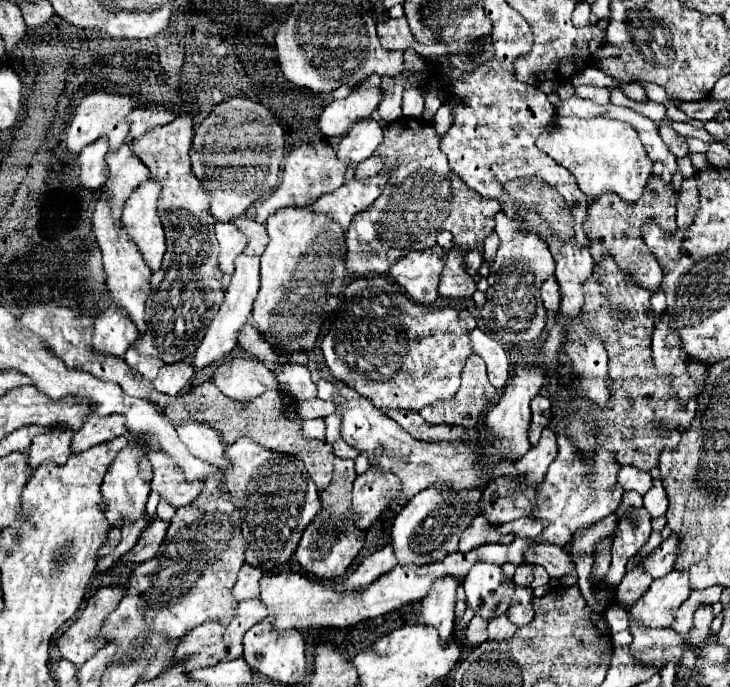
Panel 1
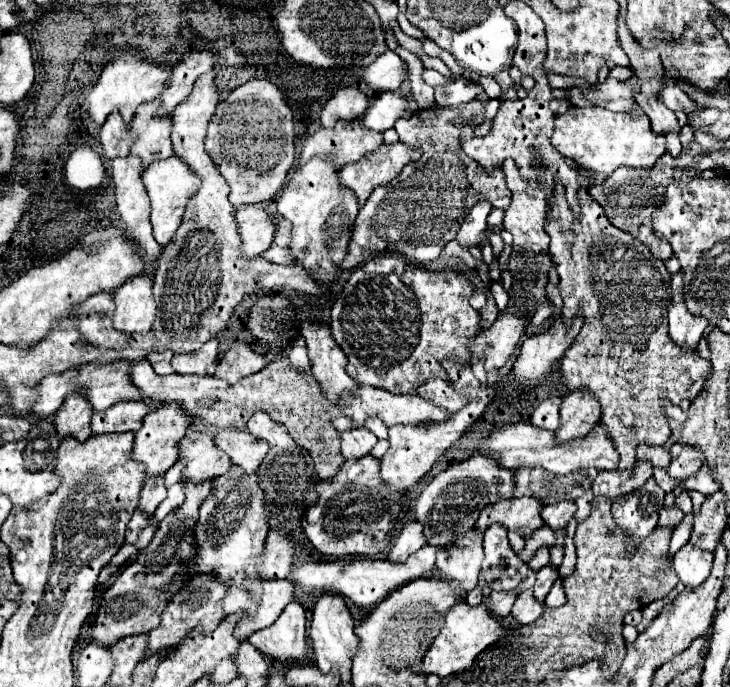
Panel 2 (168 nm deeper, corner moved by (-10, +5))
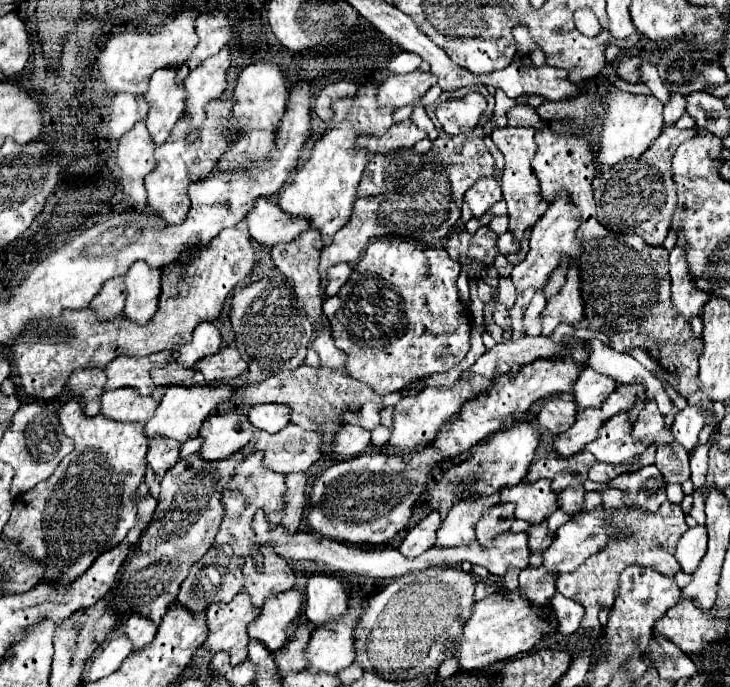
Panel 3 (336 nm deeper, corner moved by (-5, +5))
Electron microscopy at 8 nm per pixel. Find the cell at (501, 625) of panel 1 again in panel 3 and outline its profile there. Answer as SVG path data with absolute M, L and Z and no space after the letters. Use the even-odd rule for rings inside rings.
M527 566L519 574L519 584L521 584L519 588L529 598L529 602L533 606L545 606L545 604L549 604L549 600L557 592L555 580L557 580L557 574L547 572L547 568L543 568L543 566L537 566L537 568Z

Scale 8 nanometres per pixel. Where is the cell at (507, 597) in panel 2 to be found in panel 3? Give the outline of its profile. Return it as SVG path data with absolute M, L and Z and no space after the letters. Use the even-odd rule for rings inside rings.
M509 568L509 570L505 572L505 576L503 576L503 586L505 586L507 590L517 590L517 588L519 588L517 576L519 576L519 568Z

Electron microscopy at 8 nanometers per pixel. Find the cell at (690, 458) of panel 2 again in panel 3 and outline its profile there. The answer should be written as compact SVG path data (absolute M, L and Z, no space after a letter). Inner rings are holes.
M685 406L683 410L677 412L675 422L673 422L673 436L679 444L683 444L687 450L693 450L697 444L697 436L705 424L705 418L701 416L701 406Z

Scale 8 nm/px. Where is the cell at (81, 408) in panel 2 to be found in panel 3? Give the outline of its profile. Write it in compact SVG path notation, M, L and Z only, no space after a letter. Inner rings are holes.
M97 366L75 370L67 382L71 394L79 394L85 398L85 414L87 416L99 414L105 384L107 384L105 368L97 368Z

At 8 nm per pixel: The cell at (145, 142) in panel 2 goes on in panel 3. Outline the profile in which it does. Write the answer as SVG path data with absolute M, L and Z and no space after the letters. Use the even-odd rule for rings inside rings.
M159 68L159 72L151 76L149 90L145 92L149 104L149 116L145 122L157 146L167 140L175 122L185 112L185 86L177 84L175 78L177 68Z

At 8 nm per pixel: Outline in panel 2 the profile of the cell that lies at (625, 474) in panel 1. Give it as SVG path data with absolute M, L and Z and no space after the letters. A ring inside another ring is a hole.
M646 444L638 446L636 458L650 462L654 468L668 468L670 464L670 452L666 452L664 448L648 448Z

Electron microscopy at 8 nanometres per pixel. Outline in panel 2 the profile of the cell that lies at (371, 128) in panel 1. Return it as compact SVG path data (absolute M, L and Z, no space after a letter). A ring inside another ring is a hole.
M400 90L394 92L382 92L378 98L372 102L372 108L362 116L362 126L368 132L384 132L394 128L396 120L402 118L406 110L406 100Z

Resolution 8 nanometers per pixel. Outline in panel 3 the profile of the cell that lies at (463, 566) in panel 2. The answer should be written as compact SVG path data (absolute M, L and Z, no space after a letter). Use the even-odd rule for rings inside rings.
M499 492L491 496L475 496L475 498L461 498L453 502L453 508L449 510L447 518L443 520L439 532L437 532L437 544L435 546L459 546L469 544L475 540L473 526L483 514L483 510L499 504Z

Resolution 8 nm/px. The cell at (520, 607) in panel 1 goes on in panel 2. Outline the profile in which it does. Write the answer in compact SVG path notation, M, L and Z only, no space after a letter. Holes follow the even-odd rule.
M550 564L544 566L542 570L538 570L538 574L536 574L536 584L534 584L534 598L536 598L538 602L544 602L548 590L552 588L552 584L554 584L556 578L558 578L558 572L556 572Z

